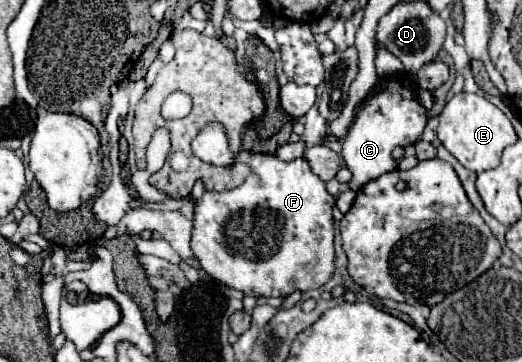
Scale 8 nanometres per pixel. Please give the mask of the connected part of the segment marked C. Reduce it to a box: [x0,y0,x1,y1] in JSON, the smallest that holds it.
[343,73,429,191]

